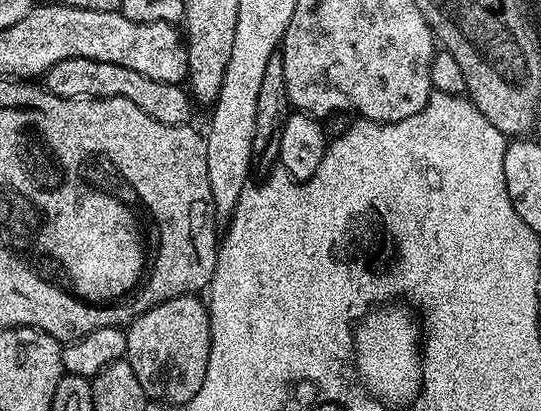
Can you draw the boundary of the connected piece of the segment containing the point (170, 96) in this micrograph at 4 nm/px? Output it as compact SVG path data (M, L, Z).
M66 58L64 62L56 62L56 66L45 72L44 87L60 98L128 98L128 102L136 102L136 106L140 106L144 114L165 124L185 124L191 119L189 116L192 96L182 84L153 80L144 74L136 74L136 70L128 70L128 66L116 66L112 62L100 62L92 58Z

